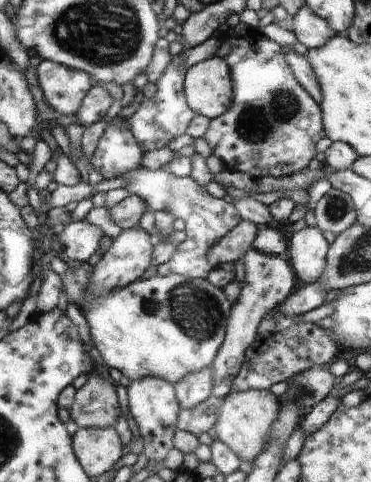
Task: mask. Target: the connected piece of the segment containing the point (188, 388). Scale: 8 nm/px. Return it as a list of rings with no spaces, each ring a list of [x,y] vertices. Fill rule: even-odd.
[[[210,367],[186,374],[178,383],[175,383],[175,396],[179,407],[190,409],[202,403],[213,387],[212,370]]]

